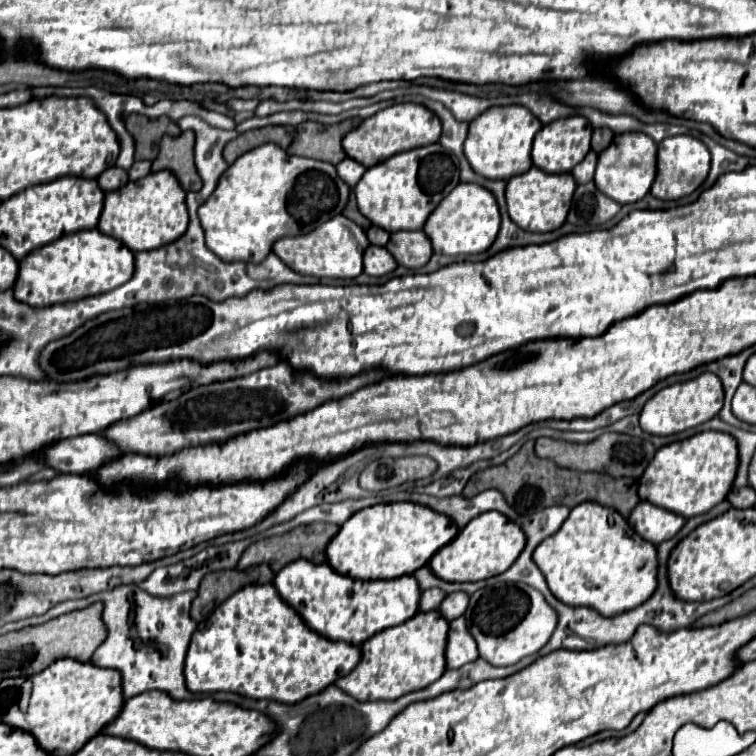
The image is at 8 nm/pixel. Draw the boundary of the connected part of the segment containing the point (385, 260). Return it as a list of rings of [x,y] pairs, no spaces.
[[[368,246],[364,252],[364,272],[370,276],[386,276],[396,270],[396,260],[386,248],[380,246]]]

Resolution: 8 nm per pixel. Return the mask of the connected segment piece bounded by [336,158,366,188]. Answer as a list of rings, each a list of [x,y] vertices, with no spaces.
[[[344,158],[336,170],[340,172],[340,178],[344,178],[344,182],[348,182],[352,188],[358,184],[358,180],[362,178],[362,174],[366,172],[366,168],[360,162],[354,162],[352,158]]]

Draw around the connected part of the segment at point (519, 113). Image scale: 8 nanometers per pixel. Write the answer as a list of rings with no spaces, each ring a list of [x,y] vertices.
[[[516,104],[514,106],[492,106],[484,114],[480,114],[480,118],[474,118],[470,122],[468,138],[466,138],[466,144],[464,144],[464,154],[470,162],[470,166],[476,170],[476,174],[480,174],[484,178],[492,178],[492,180],[510,180],[512,176],[524,174],[532,168],[530,152],[532,152],[534,136],[538,134],[540,128],[542,128],[540,120],[524,106],[516,106]]]

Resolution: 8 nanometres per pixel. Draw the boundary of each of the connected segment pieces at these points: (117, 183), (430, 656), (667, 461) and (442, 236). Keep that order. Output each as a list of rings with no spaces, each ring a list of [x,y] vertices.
[[[112,166],[112,168],[104,170],[104,174],[100,174],[100,178],[98,178],[100,188],[102,188],[104,192],[118,190],[118,188],[122,188],[128,180],[130,180],[130,178],[128,178],[128,172],[122,170],[122,168],[118,168],[118,166]]]
[[[438,610],[418,612],[408,622],[388,628],[364,642],[360,646],[360,664],[350,674],[336,680],[336,686],[360,700],[396,700],[408,692],[422,690],[446,672],[444,652],[448,644],[448,630],[450,624]]]
[[[700,432],[686,440],[672,442],[656,452],[656,458],[652,460],[652,466],[644,472],[644,478],[640,478],[640,498],[648,500],[660,508],[666,508],[670,512],[682,514],[684,518],[692,518],[698,514],[710,512],[716,504],[724,502],[734,486],[736,474],[738,474],[740,454],[738,454],[738,442],[734,436],[726,432]]]
[[[460,184],[440,206],[430,214],[428,222],[424,224],[424,232],[432,240],[434,252],[458,256],[458,254],[480,254],[488,250],[496,234],[500,230],[500,210],[496,204],[496,198],[490,190],[486,190],[480,184]]]

